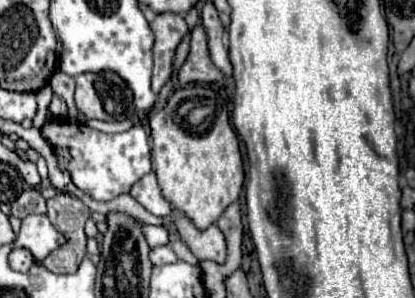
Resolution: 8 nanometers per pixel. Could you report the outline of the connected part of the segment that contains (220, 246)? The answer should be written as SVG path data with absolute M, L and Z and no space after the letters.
M186 217L176 219L176 227L180 231L182 241L188 245L188 249L196 255L198 261L214 261L224 263L226 261L226 239L218 225L210 225L204 233L200 233L192 221Z

